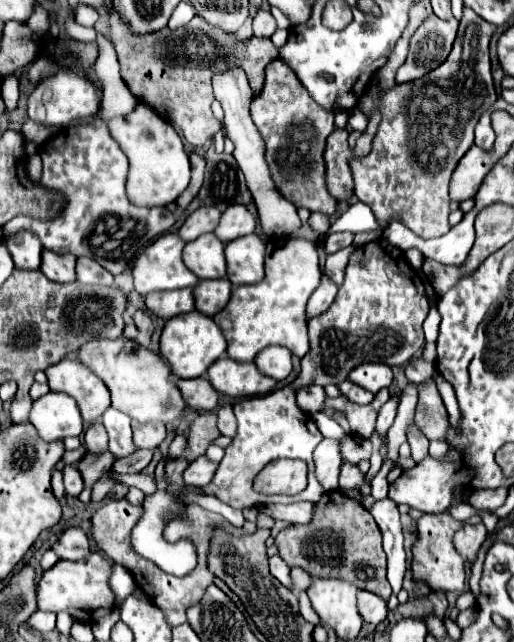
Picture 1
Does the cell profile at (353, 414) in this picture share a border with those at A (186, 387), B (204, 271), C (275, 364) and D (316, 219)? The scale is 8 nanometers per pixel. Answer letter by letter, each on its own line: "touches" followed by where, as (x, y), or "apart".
A: apart
B: apart
C: apart
D: apart

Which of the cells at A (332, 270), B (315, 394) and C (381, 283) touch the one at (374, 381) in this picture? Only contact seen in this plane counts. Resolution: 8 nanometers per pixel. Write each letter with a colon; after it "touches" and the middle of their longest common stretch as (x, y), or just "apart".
A: apart
B: apart
C: touches (366, 362)

